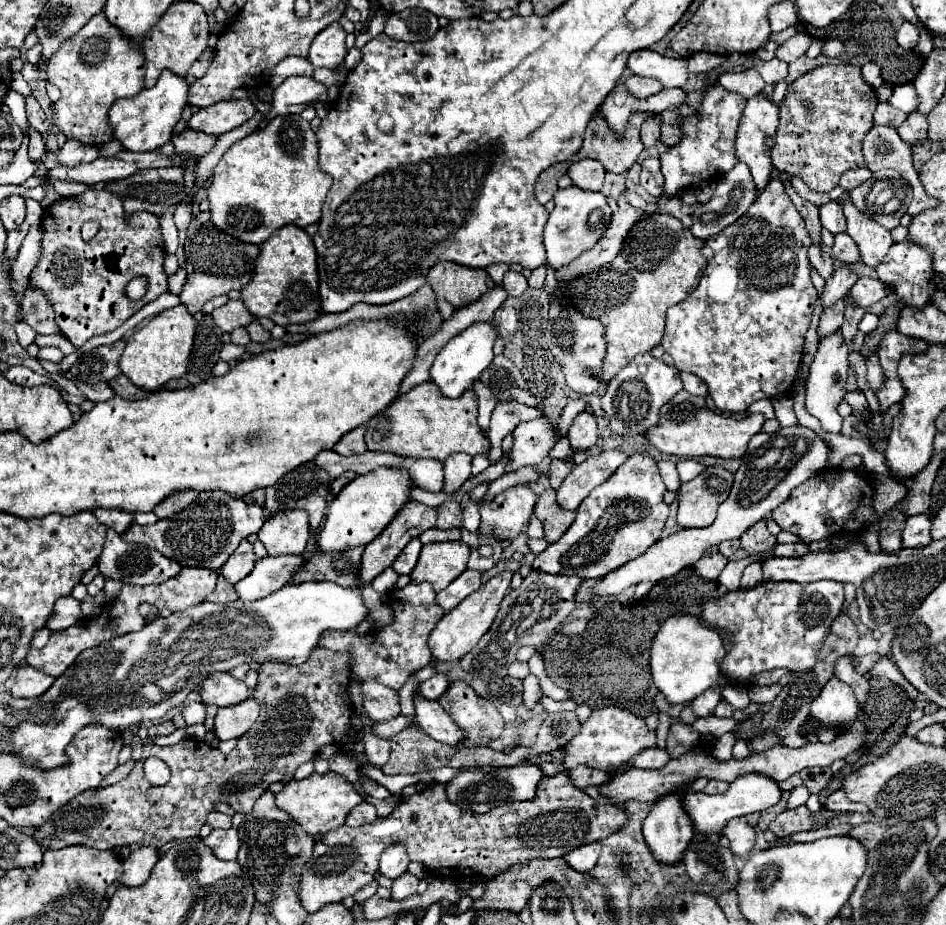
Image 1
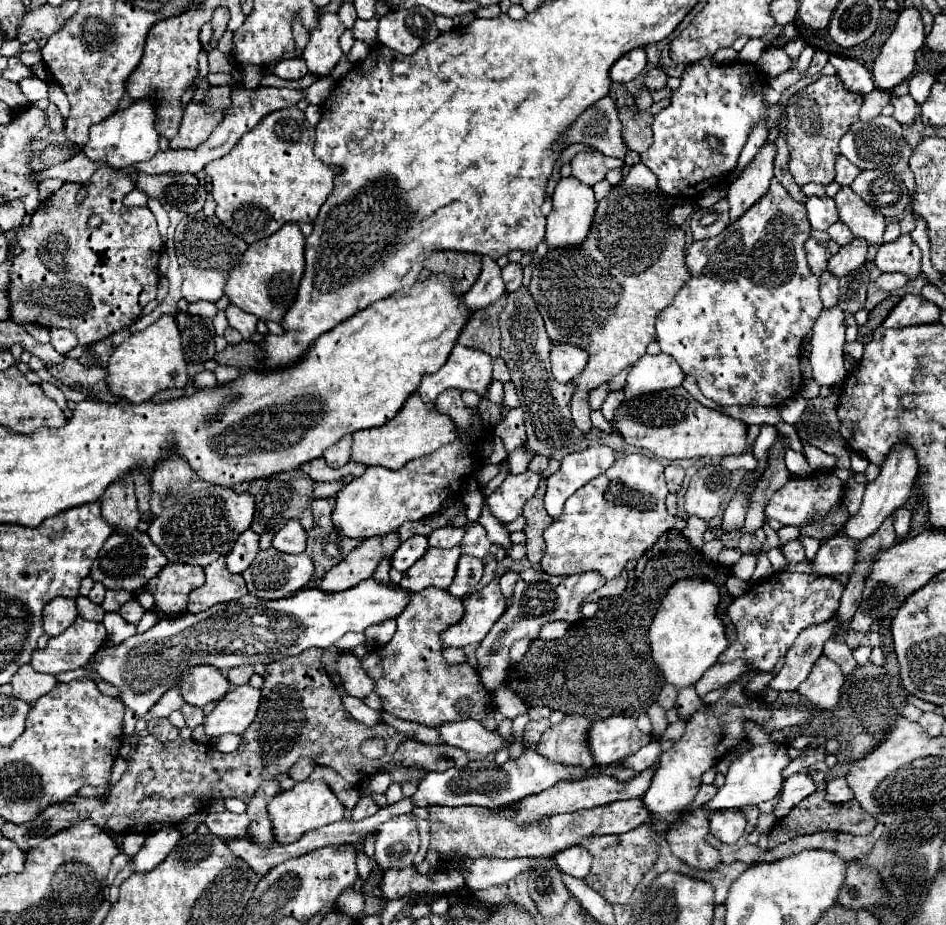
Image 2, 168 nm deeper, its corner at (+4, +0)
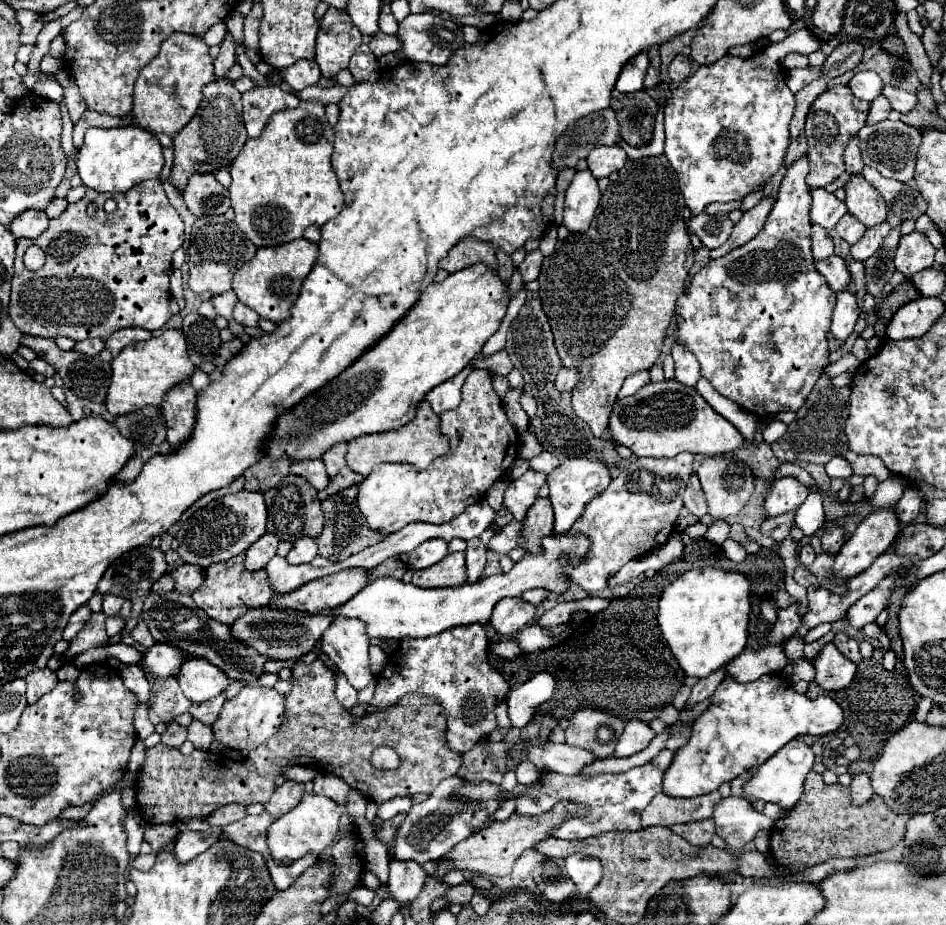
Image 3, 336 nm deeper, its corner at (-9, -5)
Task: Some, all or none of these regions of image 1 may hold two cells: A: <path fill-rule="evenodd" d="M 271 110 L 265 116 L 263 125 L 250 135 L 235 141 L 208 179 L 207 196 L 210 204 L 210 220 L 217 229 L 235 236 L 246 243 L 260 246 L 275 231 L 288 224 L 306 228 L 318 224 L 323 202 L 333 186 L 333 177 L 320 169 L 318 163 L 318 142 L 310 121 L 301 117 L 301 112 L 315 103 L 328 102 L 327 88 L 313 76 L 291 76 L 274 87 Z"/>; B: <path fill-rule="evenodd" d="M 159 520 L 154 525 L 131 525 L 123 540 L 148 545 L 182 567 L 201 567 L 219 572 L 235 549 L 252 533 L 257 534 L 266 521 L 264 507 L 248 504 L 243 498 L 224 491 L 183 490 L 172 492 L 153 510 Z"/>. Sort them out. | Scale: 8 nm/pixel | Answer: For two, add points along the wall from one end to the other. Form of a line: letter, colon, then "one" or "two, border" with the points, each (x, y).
A: two, border (299, 114), (278, 115), (265, 121)
B: two, border (198, 492), (187, 506), (165, 518), (159, 519)

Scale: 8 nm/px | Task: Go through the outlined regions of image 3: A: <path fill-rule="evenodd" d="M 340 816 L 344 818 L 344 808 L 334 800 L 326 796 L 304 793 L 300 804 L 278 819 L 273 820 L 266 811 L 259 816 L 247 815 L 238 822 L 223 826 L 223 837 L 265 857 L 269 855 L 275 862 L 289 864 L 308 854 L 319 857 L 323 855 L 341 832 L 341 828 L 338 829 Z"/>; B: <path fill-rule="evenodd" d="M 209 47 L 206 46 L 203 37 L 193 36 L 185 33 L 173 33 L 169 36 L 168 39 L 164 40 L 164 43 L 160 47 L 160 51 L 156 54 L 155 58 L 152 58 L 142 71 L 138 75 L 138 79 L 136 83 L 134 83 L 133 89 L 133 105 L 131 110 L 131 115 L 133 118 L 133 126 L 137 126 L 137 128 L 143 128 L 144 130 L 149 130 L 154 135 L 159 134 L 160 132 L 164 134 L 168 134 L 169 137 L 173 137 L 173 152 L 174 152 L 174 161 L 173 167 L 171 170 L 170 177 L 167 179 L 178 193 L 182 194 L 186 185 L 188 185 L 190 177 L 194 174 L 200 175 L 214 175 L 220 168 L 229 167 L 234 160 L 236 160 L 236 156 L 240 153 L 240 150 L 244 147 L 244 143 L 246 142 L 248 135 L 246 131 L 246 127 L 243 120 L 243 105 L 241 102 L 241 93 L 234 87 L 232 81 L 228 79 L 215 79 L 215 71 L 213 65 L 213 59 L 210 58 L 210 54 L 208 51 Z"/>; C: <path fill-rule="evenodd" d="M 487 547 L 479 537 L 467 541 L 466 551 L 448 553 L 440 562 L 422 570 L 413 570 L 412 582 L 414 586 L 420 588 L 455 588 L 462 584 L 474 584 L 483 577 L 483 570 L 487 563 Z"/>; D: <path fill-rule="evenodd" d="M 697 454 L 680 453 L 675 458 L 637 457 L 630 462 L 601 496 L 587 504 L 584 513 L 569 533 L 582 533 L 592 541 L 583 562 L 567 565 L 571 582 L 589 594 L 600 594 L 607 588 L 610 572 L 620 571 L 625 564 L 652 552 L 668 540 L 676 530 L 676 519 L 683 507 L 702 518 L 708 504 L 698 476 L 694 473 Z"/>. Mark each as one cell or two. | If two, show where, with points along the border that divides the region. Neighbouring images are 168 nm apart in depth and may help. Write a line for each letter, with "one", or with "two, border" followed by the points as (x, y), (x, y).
A: two, border (273, 820), (266, 828), (266, 844), (269, 854)
B: two, border (215, 79), (210, 81), (201, 90), (202, 97), (193, 116), (173, 137)
C: two, border (465, 551), (464, 561), (467, 582)
D: two, border (694, 474), (684, 485), (682, 494), (683, 506)

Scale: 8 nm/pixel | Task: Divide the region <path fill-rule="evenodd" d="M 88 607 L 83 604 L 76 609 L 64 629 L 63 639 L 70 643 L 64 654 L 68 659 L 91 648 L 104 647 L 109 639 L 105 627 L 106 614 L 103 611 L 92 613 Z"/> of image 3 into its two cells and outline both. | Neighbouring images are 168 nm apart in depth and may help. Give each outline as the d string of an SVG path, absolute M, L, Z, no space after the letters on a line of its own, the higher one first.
M86 604L80 606L80 608L76 609L76 612L73 612L71 619L68 621L68 625L63 632L63 639L67 641L72 641L79 632L84 629L84 625L87 624L89 620L92 610L88 608Z
M103 611L91 614L87 624L84 625L84 629L72 641L69 641L70 645L65 650L64 655L70 659L91 648L97 648L97 646L104 647L109 639L105 627L106 619L106 614Z

